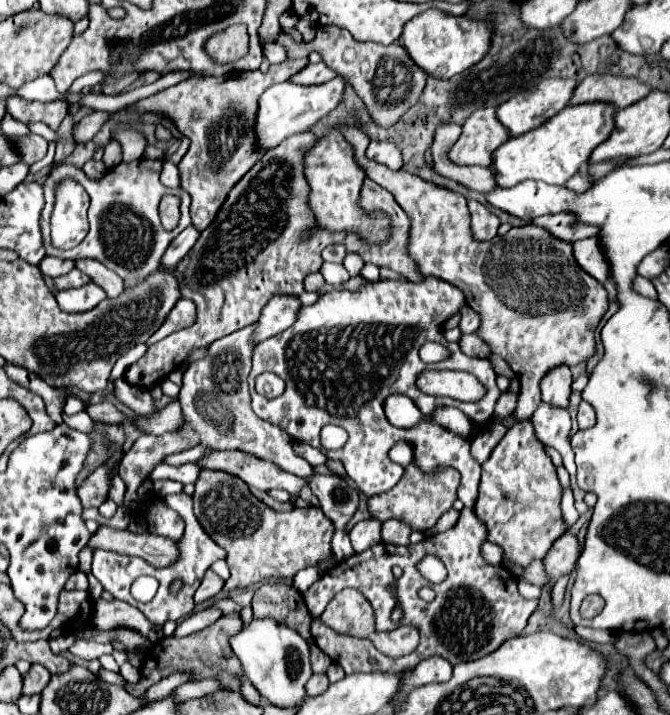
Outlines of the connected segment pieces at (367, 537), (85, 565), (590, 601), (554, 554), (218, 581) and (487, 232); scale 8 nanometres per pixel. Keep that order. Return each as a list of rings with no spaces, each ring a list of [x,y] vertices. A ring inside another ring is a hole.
[[[378,520],[358,522],[350,532],[350,542],[356,554],[378,544],[380,542],[380,522]]]
[[[84,547],[78,554],[79,565],[78,569],[84,573],[91,571],[93,550],[89,547]]]
[[[596,594],[594,596],[586,596],[584,602],[582,602],[582,608],[580,608],[580,614],[584,618],[594,618],[596,614],[602,612],[602,604],[604,604],[604,600],[600,596],[596,596]]]
[[[564,534],[560,536],[550,552],[546,554],[544,558],[544,566],[546,566],[546,572],[550,576],[550,582],[548,582],[548,590],[554,586],[554,582],[564,576],[564,574],[570,574],[574,570],[574,564],[580,556],[580,542],[578,542],[578,536],[576,534]]]
[[[208,570],[202,578],[202,584],[198,588],[198,598],[194,598],[194,602],[200,604],[200,602],[212,598],[214,594],[218,594],[222,590],[222,586],[224,586],[224,580],[218,574],[214,574],[212,570]]]
[[[476,200],[468,202],[468,210],[472,216],[472,232],[478,240],[492,240],[498,234],[500,228],[500,218],[494,216],[486,206],[482,206]]]

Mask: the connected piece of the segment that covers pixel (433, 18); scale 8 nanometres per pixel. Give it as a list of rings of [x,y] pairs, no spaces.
[[[426,10],[404,26],[402,44],[412,60],[434,78],[452,78],[458,72],[478,64],[490,50],[490,34],[494,32],[492,20],[474,20],[470,16],[450,16],[442,10]]]

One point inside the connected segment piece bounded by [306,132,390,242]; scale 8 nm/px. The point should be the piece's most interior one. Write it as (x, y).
(335, 178)

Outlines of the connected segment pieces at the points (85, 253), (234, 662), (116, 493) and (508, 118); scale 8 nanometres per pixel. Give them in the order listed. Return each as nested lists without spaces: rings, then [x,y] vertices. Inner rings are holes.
[[[136,160],[130,164],[122,162],[120,166],[108,170],[102,180],[90,180],[80,168],[74,168],[74,166],[60,166],[60,168],[52,170],[48,180],[44,182],[46,206],[44,206],[42,218],[40,218],[44,246],[46,246],[48,256],[70,258],[70,260],[94,258],[94,260],[102,262],[104,266],[108,266],[110,270],[114,270],[126,284],[134,284],[134,282],[150,276],[150,272],[156,272],[160,268],[162,252],[166,252],[170,240],[174,236],[178,236],[178,232],[182,232],[182,228],[192,224],[190,222],[190,196],[182,188],[172,190],[160,182],[162,164],[164,164],[164,160],[154,160],[154,162]],[[64,178],[72,178],[78,184],[82,184],[90,196],[90,208],[88,208],[90,232],[82,240],[82,244],[72,250],[58,250],[50,244],[50,212],[52,212],[52,204],[54,204],[54,192],[56,192],[58,180],[64,180]],[[164,194],[176,194],[182,200],[182,206],[180,206],[182,218],[180,218],[180,224],[174,228],[174,232],[166,232],[162,228],[160,216],[158,216],[158,204]]]
[[[234,612],[234,614],[224,614],[218,622],[214,622],[212,626],[204,628],[202,632],[196,632],[196,634],[190,634],[186,638],[176,638],[176,636],[170,636],[170,638],[164,638],[160,642],[154,644],[154,654],[156,656],[146,656],[142,660],[142,678],[136,686],[126,686],[126,690],[130,690],[134,696],[142,696],[146,692],[146,688],[150,688],[152,684],[156,684],[160,678],[166,678],[168,674],[172,672],[194,672],[196,674],[196,680],[200,678],[208,678],[208,676],[216,676],[220,678],[220,682],[224,686],[228,686],[230,690],[238,692],[240,690],[240,682],[238,682],[238,676],[242,674],[242,666],[238,662],[238,658],[234,656],[234,652],[230,650],[230,644],[228,644],[228,638],[236,632],[242,630],[242,620],[240,616]]]
[[[116,476],[116,478],[112,480],[112,488],[110,488],[108,498],[110,498],[110,500],[114,500],[118,506],[122,506],[122,500],[124,500],[124,490],[126,490],[126,486],[124,486],[122,478],[120,478],[120,476]]]
[[[546,78],[532,92],[516,94],[504,102],[498,108],[498,118],[512,136],[526,134],[564,110],[576,84],[578,80],[572,78]]]

